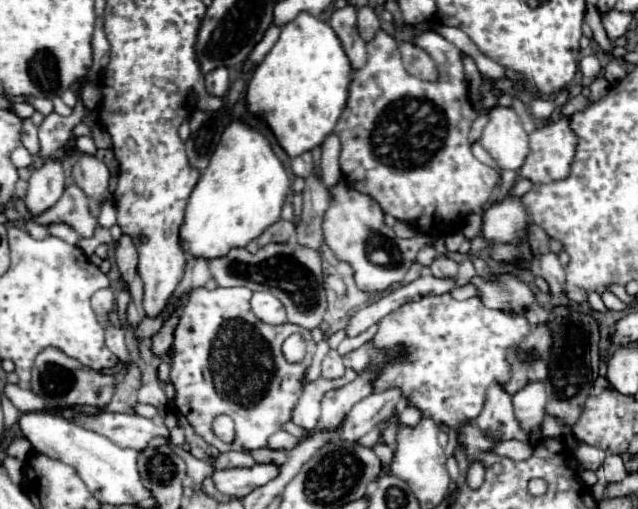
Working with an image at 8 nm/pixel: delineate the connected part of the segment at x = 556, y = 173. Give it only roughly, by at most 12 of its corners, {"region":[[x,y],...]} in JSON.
{"region":[[570,118],[530,134],[520,174],[532,182],[570,176],[578,136]]}

